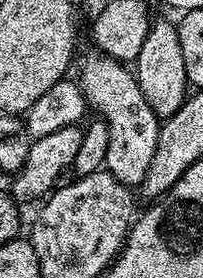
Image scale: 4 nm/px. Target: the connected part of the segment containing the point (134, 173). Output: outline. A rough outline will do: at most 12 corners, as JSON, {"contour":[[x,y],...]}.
{"contour":[[98,50],[77,83],[109,126],[106,171],[139,186],[161,117],[134,71]]}

